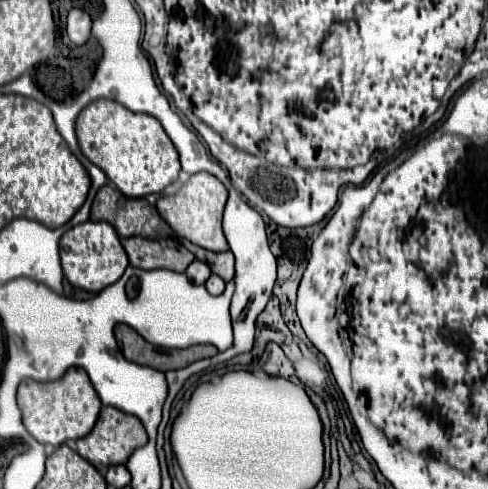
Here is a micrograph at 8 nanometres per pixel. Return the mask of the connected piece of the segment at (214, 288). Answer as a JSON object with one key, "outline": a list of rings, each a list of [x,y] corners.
{"outline":[[[211,274],[209,276],[209,280],[205,282],[205,288],[209,290],[209,294],[221,294],[223,290],[225,290],[225,282],[223,282],[223,278],[221,276],[215,276],[215,274]]]}

